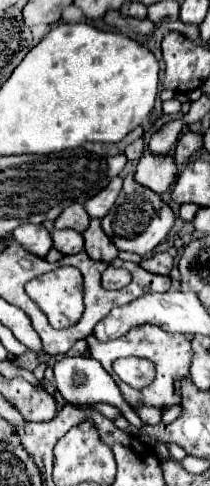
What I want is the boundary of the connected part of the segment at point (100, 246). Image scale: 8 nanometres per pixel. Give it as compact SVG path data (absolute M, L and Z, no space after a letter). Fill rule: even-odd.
M91 220L91 226L83 232L85 238L85 252L89 258L93 260L103 260L107 264L111 264L119 250L113 246L113 242L109 242L109 238L105 236L105 232L101 230L101 220Z

